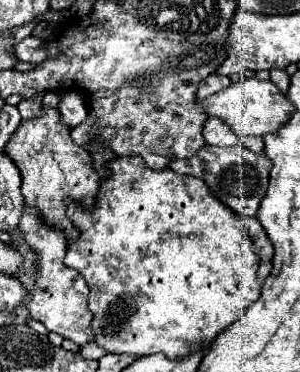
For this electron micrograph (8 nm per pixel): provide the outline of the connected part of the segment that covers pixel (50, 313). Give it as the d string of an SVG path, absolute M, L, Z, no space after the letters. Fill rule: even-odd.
M27 204L23 206L23 218L19 222L19 230L23 234L23 242L37 256L35 288L27 304L29 318L39 320L41 324L45 324L49 332L55 332L63 336L65 340L75 342L77 346L85 346L87 342L93 342L93 334L89 332L91 312L87 310L87 296L89 296L87 282L77 270L71 270L63 264L63 258L67 252L67 238L63 238L55 230L55 226L43 226L43 222L39 222L39 214L35 214L35 210L31 210L31 206Z

